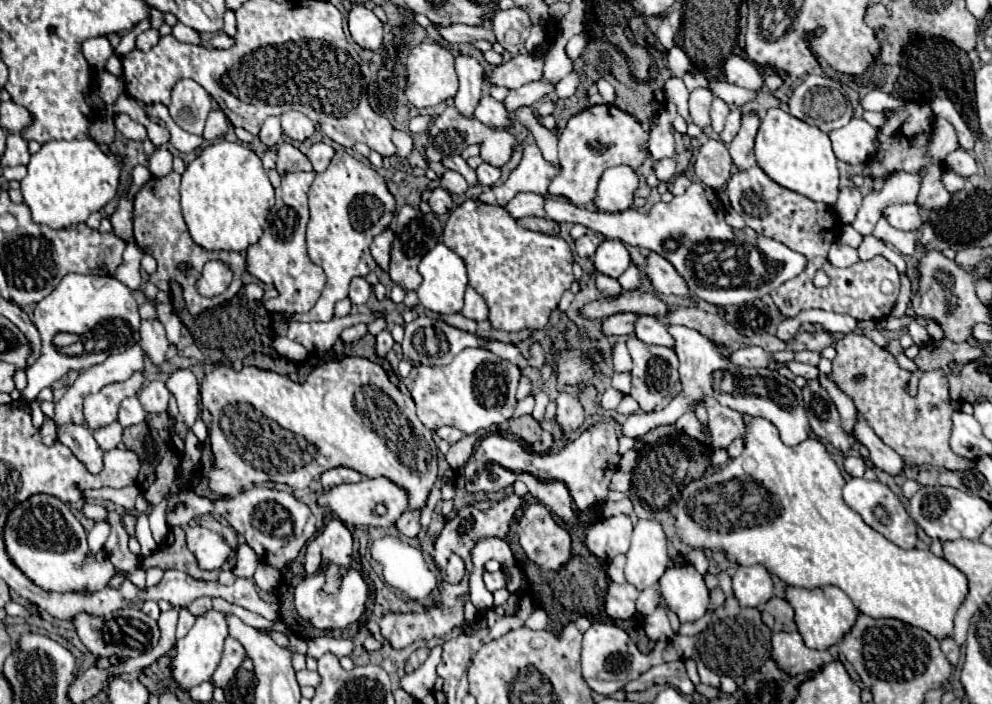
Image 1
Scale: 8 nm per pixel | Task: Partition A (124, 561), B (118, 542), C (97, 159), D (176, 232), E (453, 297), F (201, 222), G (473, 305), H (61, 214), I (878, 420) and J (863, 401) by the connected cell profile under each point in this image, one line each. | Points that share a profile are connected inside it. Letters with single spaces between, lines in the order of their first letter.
A B
C H
D
E
F
G
I J

